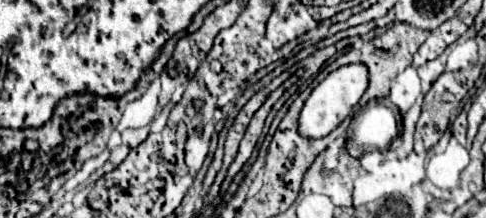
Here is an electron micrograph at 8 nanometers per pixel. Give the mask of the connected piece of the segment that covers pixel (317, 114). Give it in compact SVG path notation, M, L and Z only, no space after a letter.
M345 65L337 71L331 71L307 97L301 113L299 113L299 135L305 135L307 139L321 139L329 135L357 105L351 99L361 99L369 83L367 67L365 65Z

